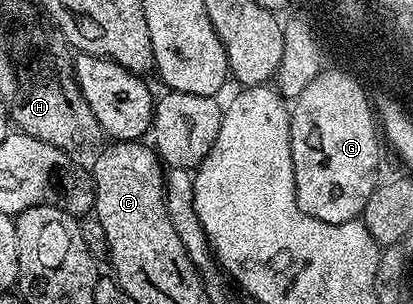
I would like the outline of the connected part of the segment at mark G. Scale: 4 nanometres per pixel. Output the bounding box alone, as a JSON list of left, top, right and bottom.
[289,67,381,223]

